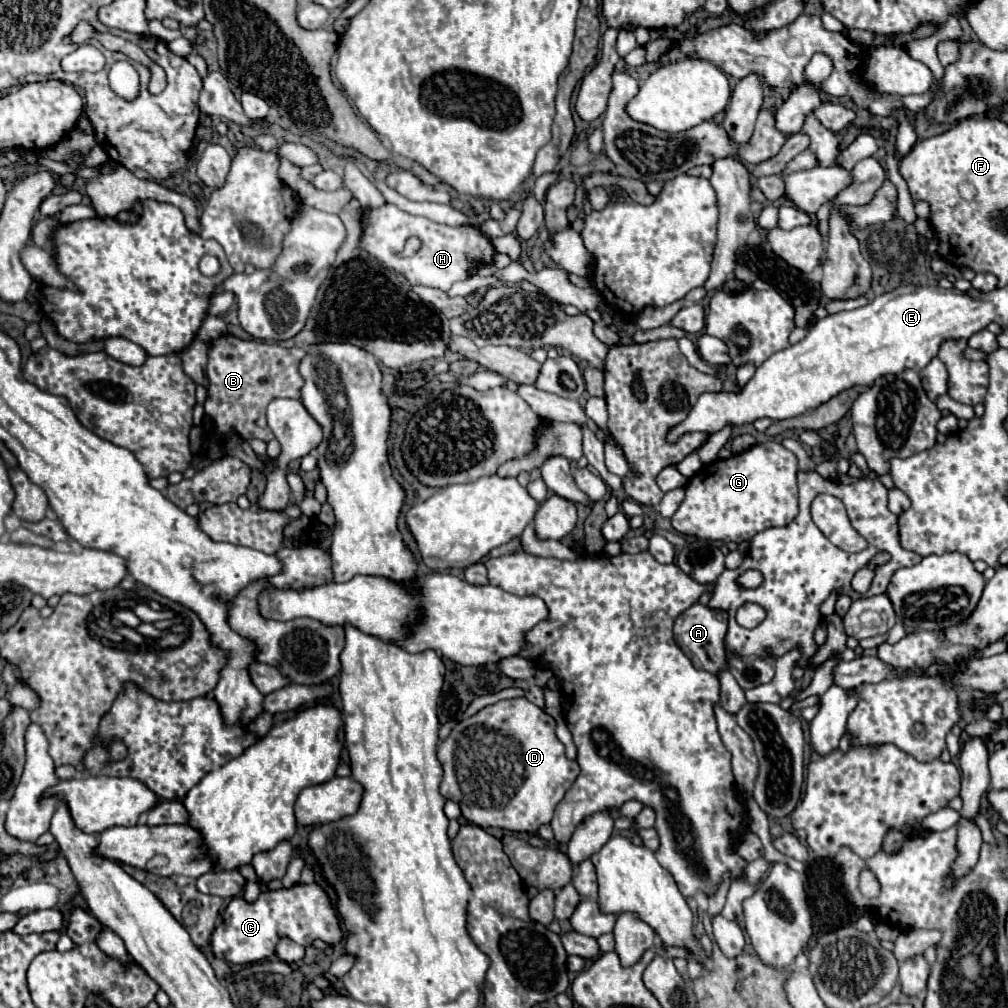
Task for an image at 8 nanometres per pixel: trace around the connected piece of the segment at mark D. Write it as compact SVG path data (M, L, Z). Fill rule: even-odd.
M528 698L500 700L458 722L450 736L438 746L438 760L444 768L440 794L446 800L460 804L462 816L480 828L536 834L542 824L550 824L556 804L566 796L580 774L580 766L570 762L564 750L564 744L556 738L556 720L550 714L532 704Z

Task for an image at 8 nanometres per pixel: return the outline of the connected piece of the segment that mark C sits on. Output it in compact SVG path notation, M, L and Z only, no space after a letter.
M296 884L292 888L266 890L256 902L246 902L242 896L230 900L222 912L222 922L212 936L212 950L218 958L232 964L252 964L270 958L276 952L280 938L290 938L302 946L310 946L314 940L324 940L334 946L344 940L338 910L332 906L330 896L320 884Z

